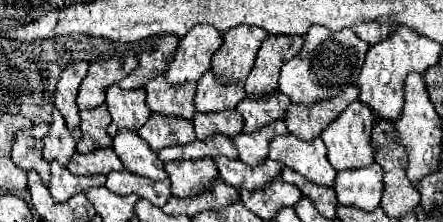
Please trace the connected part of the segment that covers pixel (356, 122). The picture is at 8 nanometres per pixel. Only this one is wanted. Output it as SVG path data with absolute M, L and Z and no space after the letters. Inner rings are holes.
M355 101L321 133L333 169L357 169L373 163L369 145L373 119L371 109L361 101Z

